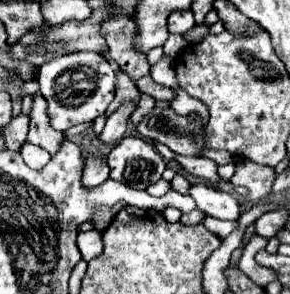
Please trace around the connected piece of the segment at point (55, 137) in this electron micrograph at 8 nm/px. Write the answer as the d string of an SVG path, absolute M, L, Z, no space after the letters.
M42 93L34 95L32 109L30 109L30 131L28 131L28 141L46 149L50 155L58 151L58 143L62 141L62 133L54 131L50 127L50 117L48 117L48 103L42 97Z

